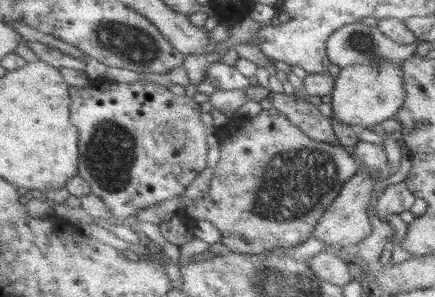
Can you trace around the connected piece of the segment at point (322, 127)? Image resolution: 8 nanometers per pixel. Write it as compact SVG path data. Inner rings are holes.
M271 91L269 100L274 107L282 111L294 125L298 125L312 139L328 143L339 143L331 117L326 117L314 103L296 95L287 95Z

